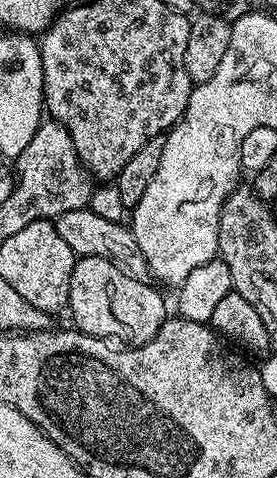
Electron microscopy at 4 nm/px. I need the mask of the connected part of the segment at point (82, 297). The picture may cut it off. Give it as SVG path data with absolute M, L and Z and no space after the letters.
M80 256L73 265L67 304L67 311L73 314L72 326L97 339L141 347L159 333L167 318L165 299L156 289L152 282L123 273L103 257Z

